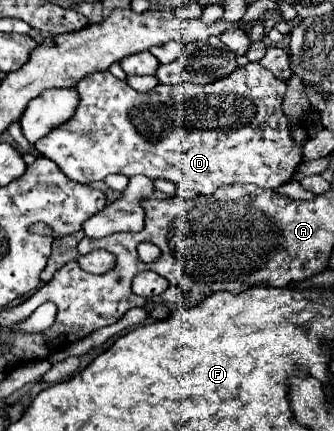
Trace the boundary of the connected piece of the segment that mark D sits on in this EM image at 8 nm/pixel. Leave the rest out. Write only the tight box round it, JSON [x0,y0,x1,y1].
[34,63,302,195]

